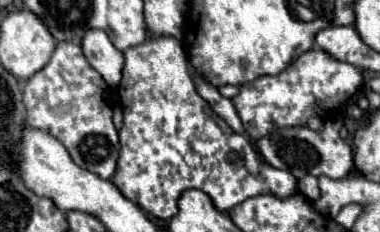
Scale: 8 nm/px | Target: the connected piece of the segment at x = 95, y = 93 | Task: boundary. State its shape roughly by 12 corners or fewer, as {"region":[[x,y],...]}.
{"region":[[81,45],[25,83],[27,123],[79,167],[113,177],[109,85]]}

